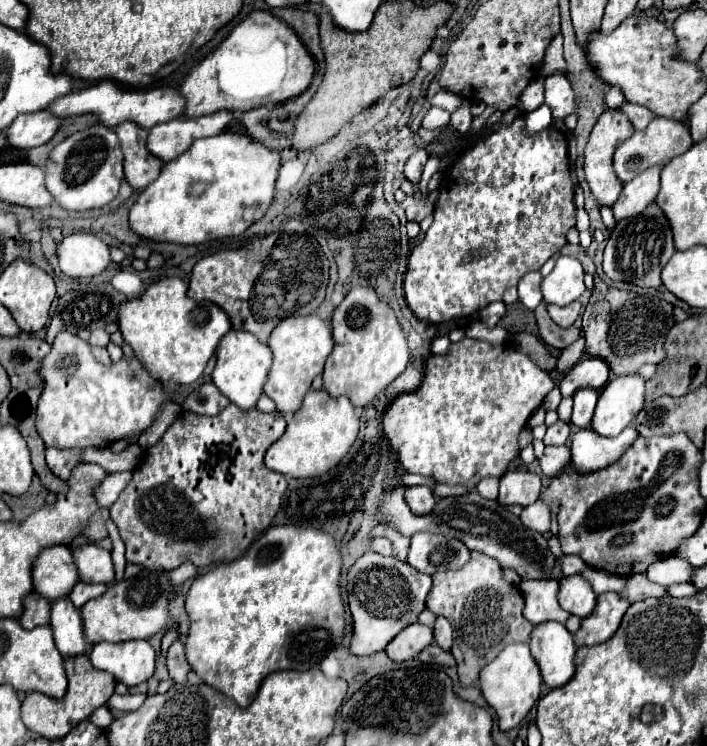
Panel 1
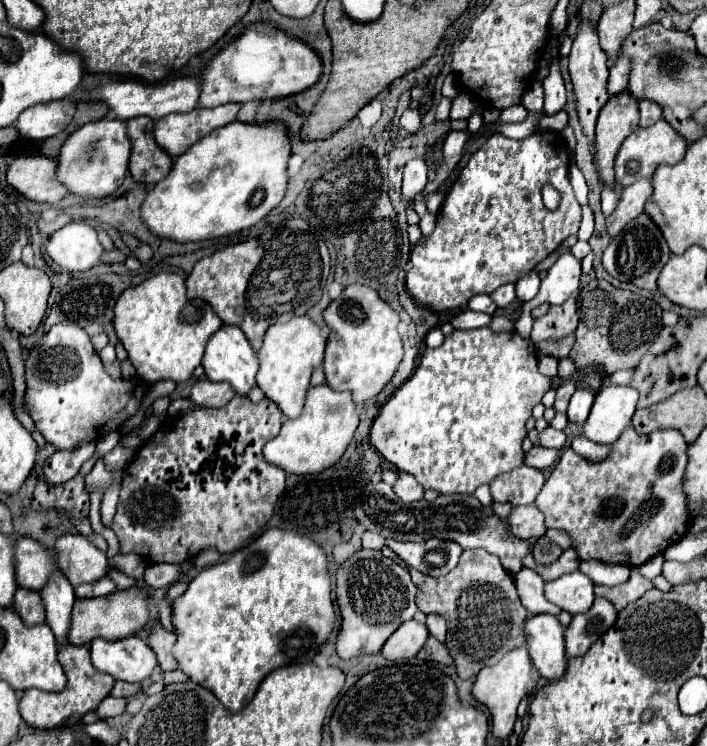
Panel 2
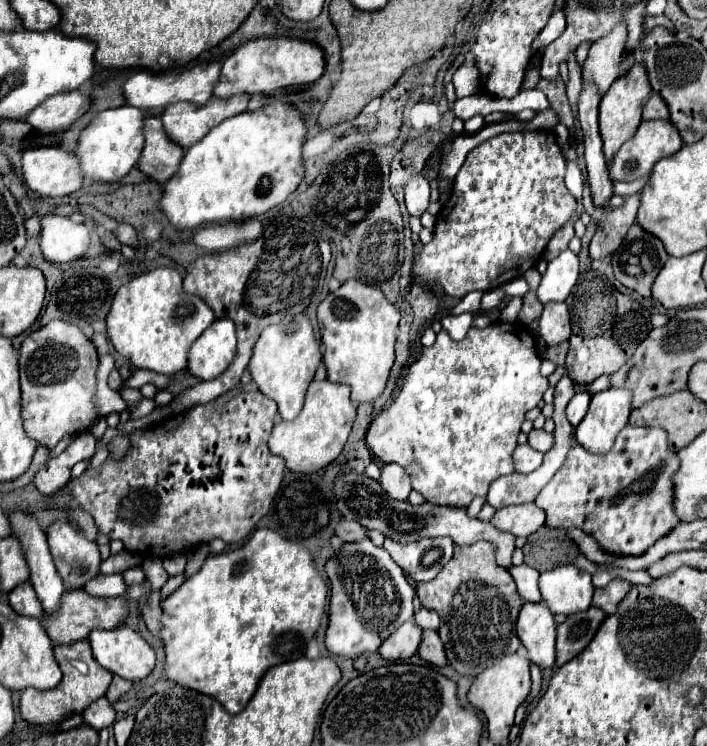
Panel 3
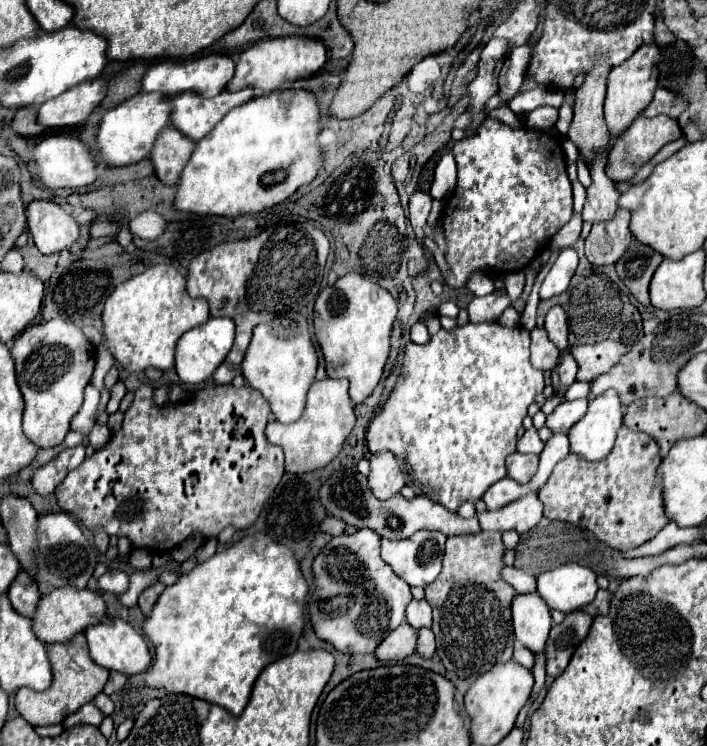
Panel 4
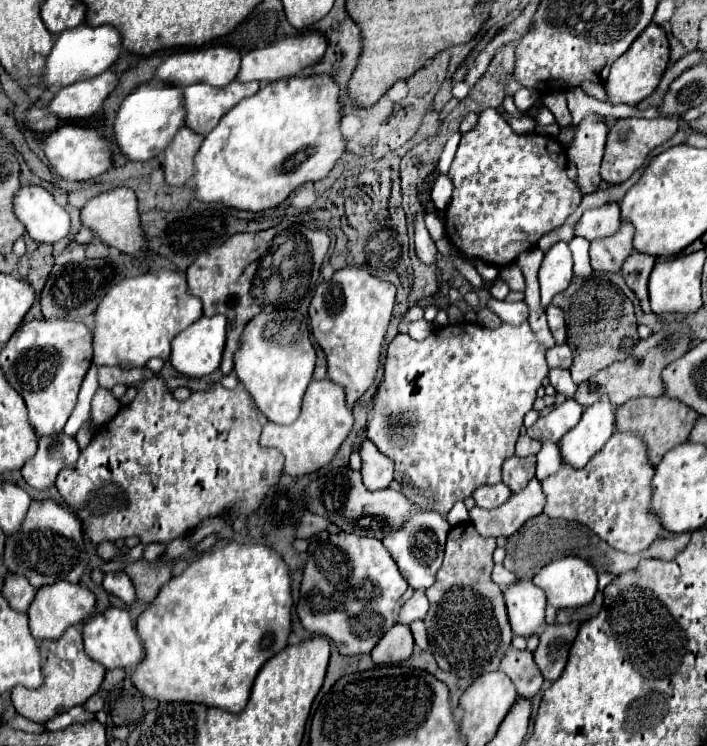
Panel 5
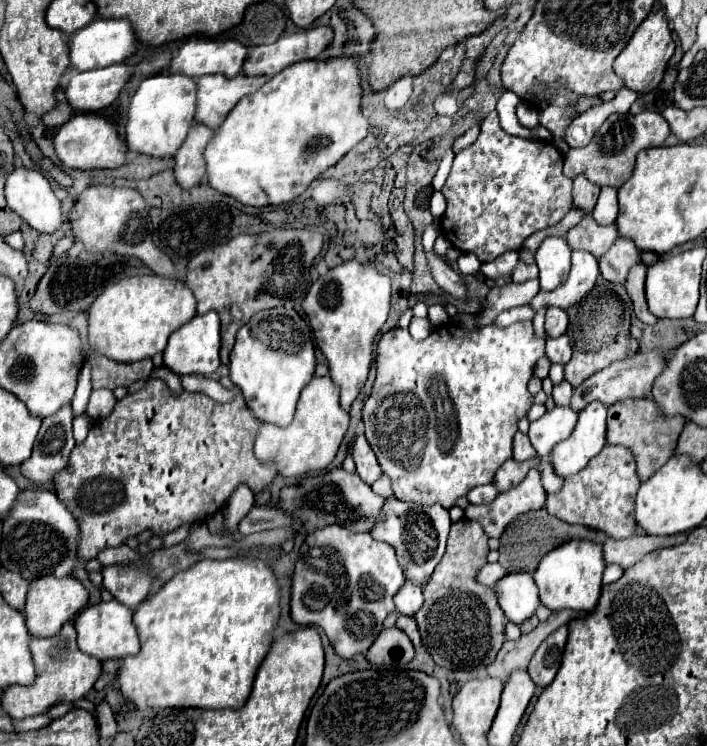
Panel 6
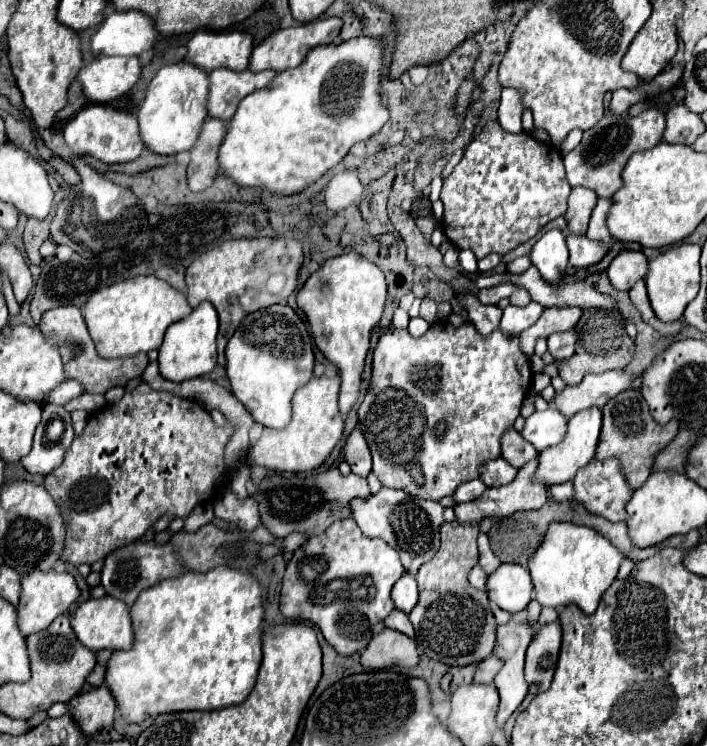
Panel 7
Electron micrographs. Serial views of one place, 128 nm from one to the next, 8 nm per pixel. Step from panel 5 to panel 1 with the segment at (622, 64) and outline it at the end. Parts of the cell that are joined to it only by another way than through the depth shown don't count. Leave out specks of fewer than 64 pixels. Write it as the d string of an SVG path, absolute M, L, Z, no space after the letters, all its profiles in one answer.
M606 110L590 134L590 140L584 150L584 172L586 172L592 198L600 206L612 206L622 192L622 182L618 182L618 176L614 174L614 168L612 168L612 154L618 148L618 144L630 138L632 134L634 134L634 128L620 110Z

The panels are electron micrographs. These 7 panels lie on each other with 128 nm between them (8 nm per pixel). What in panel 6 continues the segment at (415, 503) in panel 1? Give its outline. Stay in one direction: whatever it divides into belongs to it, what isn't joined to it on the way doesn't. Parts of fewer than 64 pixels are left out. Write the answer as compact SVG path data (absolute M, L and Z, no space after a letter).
M360 434L352 446L352 456L354 456L354 462L356 462L356 470L360 474L360 478L372 486L384 472L382 472L382 466L378 464L376 460L376 454L372 452L368 440L364 434Z

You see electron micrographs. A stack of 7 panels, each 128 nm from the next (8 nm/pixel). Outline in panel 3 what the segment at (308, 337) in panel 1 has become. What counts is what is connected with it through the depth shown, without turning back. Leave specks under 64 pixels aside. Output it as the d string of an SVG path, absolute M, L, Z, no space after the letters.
M296 314L290 324L276 322L262 330L258 342L254 344L254 354L250 358L248 370L258 390L268 398L276 400L278 412L284 420L294 420L304 404L304 394L314 378L318 364L322 362L320 342L314 336L314 328L306 314Z

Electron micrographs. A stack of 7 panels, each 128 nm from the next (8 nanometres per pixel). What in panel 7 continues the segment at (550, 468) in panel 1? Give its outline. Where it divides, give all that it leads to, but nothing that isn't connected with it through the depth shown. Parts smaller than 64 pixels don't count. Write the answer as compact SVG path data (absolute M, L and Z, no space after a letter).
M496 458L490 460L482 470L480 470L480 478L484 484L488 484L490 488L498 488L504 484L510 484L516 478L518 470L512 468L504 458Z

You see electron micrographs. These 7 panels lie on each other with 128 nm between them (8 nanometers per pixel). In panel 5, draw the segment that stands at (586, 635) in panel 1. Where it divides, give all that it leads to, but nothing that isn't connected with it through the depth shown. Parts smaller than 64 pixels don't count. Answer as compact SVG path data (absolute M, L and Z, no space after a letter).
M578 622L550 624L540 634L540 644L538 644L538 650L534 652L534 660L546 680L560 678L566 666L572 642L578 636L578 628L580 628Z

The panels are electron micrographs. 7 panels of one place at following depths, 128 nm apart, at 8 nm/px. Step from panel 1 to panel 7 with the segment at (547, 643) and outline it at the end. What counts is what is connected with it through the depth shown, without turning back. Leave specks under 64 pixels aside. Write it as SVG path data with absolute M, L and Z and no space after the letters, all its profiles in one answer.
M502 564L488 578L488 596L502 610L516 614L522 612L532 600L532 578L526 566L520 564Z

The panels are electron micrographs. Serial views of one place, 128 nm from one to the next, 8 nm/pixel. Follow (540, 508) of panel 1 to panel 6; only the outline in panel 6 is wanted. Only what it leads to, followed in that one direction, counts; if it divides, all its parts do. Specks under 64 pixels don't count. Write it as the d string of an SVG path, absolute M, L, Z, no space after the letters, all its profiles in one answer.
M532 468L518 488L502 492L492 504L470 504L464 512L468 520L480 522L490 538L500 538L516 516L530 510L540 510L544 500L546 492L540 484L540 468Z

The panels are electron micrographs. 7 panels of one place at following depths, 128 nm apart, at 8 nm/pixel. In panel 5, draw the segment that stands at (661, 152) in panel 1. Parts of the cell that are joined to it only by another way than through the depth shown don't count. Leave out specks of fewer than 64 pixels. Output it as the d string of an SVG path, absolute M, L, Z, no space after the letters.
M658 117L648 120L646 118L620 118L614 126L610 126L606 152L602 158L602 180L608 184L618 184L628 180L646 160L646 156L658 148L660 144L668 142L678 132L678 120L673 117Z

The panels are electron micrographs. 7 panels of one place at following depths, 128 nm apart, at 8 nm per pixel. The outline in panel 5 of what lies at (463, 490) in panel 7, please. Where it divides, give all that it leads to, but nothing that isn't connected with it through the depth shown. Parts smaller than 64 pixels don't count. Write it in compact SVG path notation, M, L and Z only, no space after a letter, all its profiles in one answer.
M498 482L494 486L482 486L482 488L478 488L472 496L476 500L476 506L490 510L490 508L496 508L496 506L504 504L512 496L512 492L508 490L508 486Z

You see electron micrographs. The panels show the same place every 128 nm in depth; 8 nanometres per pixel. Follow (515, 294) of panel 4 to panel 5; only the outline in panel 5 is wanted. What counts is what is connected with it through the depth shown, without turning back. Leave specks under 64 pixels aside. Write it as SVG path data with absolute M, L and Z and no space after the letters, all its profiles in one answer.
M517 264L502 268L500 273L500 277L508 284L510 290L520 292L525 290L525 279Z

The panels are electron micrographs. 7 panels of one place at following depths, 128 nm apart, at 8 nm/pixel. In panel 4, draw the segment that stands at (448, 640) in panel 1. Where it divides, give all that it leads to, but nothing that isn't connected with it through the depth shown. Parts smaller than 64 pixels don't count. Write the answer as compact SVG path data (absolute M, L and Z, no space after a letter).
M412 600L406 608L408 624L414 628L430 628L432 626L432 608L426 600Z

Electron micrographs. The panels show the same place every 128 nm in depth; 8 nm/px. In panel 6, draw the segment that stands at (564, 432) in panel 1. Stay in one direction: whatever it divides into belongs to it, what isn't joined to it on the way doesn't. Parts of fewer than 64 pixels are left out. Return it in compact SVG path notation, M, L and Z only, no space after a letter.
M518 432L516 436L514 436L514 460L528 460L528 458L532 458L536 454L536 450L534 450L534 446L530 444L530 440L528 440L528 436L526 434L522 434L522 432Z

